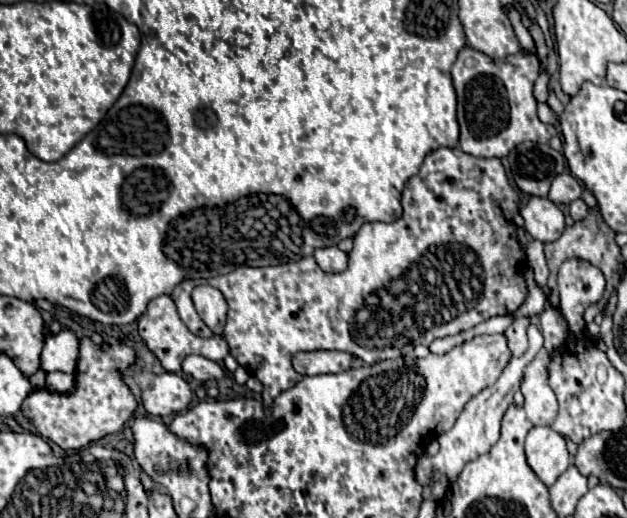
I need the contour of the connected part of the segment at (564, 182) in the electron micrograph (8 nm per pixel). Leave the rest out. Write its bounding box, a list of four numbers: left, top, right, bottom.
[549,173,581,205]

